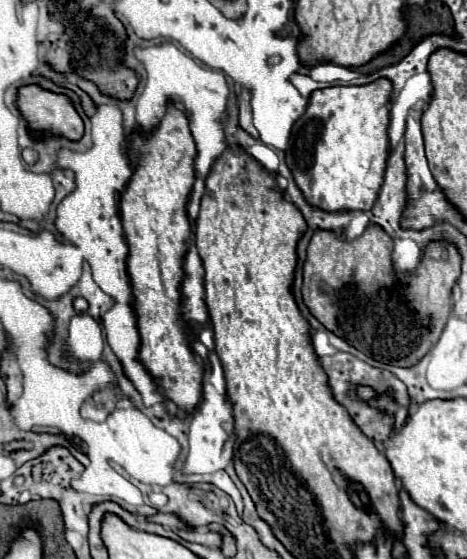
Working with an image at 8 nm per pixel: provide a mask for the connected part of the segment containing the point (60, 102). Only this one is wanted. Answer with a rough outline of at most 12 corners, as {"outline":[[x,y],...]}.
{"outline":[[23,86],[17,106],[35,130],[83,136],[63,94]]}

